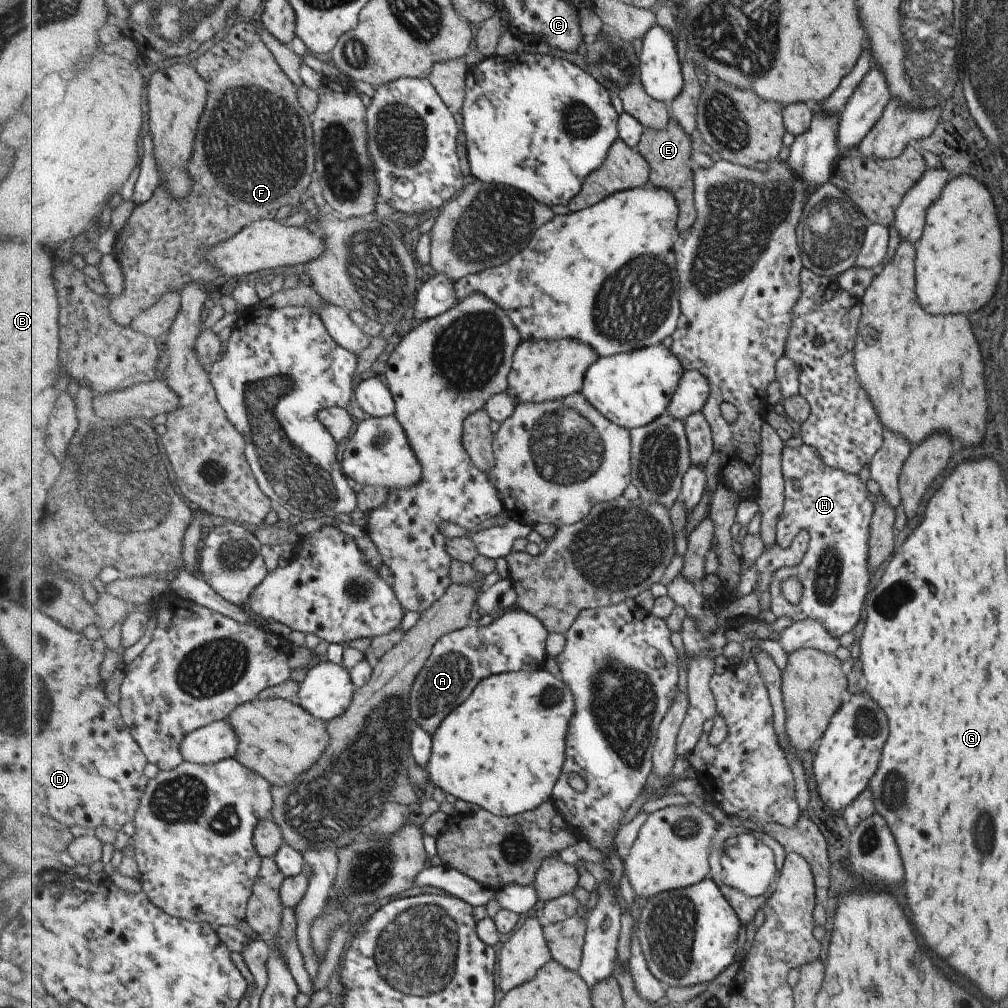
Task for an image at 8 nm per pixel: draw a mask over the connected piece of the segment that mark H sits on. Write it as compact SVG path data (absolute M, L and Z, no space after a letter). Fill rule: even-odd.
M801 445L797 448L785 447L782 457L786 501L777 525L777 543L787 548L796 534L804 530L809 535L809 546L805 549L805 556L795 568L781 569L781 572L777 572L777 576L773 576L773 584L770 584L770 593L773 594L773 612L779 618L790 616L793 622L803 619L816 620L834 637L839 638L857 624L861 607L864 606L870 574L867 564L868 526L874 506L867 499L869 492L866 483L861 482L857 475L826 465L815 447L809 445ZM790 577L796 578L802 586L802 595L797 604L791 604L782 589L782 583Z

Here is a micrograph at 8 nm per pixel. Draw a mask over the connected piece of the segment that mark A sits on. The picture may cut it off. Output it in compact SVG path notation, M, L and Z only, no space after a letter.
M517 608L486 626L471 623L464 629L442 636L412 686L412 719L433 737L445 718L473 694L482 680L499 673L533 672L545 668L549 657L549 635L549 629L539 618L525 609Z

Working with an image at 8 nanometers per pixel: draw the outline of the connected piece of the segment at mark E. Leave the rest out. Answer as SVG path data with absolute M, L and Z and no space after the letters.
M672 118L665 130L645 129L636 148L652 165L650 183L656 187L669 189L676 196L680 204L680 217L678 218L680 232L688 231L696 223L698 217L694 184L695 162L691 159L691 152L693 152L695 146L693 138L684 129L684 126L681 126L677 119Z

